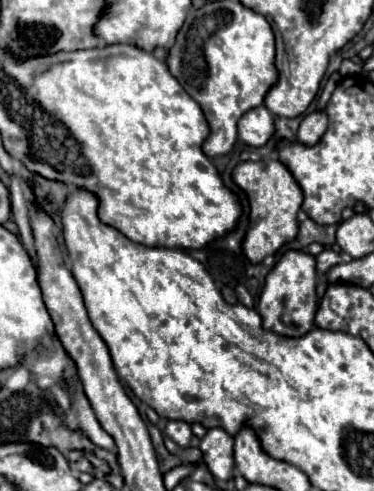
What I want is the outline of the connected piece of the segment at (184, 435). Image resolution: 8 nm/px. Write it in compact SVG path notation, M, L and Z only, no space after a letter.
M168 421L166 425L166 435L180 447L180 449L186 449L188 443L190 443L190 437L192 437L192 429L188 423L184 421Z

